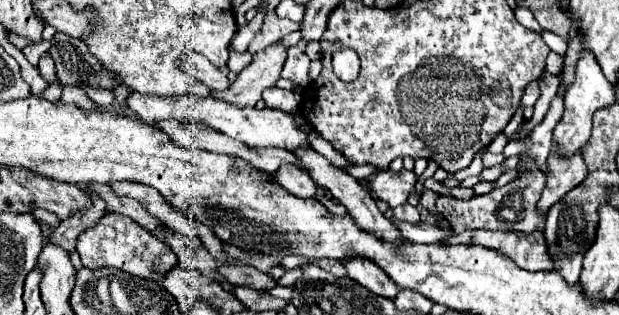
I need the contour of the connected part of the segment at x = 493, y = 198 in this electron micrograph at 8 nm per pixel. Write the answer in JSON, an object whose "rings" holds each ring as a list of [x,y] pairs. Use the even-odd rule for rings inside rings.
{"rings":[[[520,154],[518,168],[526,168],[528,174],[518,178],[516,182],[508,184],[506,188],[496,188],[490,194],[474,196],[472,200],[458,200],[450,196],[440,196],[436,202],[436,210],[450,222],[454,234],[462,230],[510,230],[510,232],[524,232],[532,234],[536,230],[544,230],[544,216],[538,216],[538,198],[546,184],[546,176],[536,168],[530,156]],[[446,206],[446,208],[444,208]]]}

